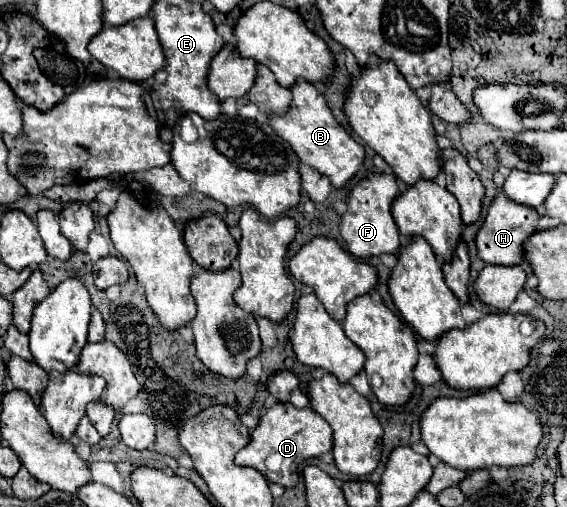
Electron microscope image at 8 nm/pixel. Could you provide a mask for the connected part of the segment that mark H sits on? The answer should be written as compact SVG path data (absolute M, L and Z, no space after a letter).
M498 192L496 200L488 208L484 226L476 234L478 256L486 264L522 264L524 240L534 232L538 232L538 220L540 220L540 214L534 208L528 208L524 204L512 204L512 200L506 200L504 192Z

